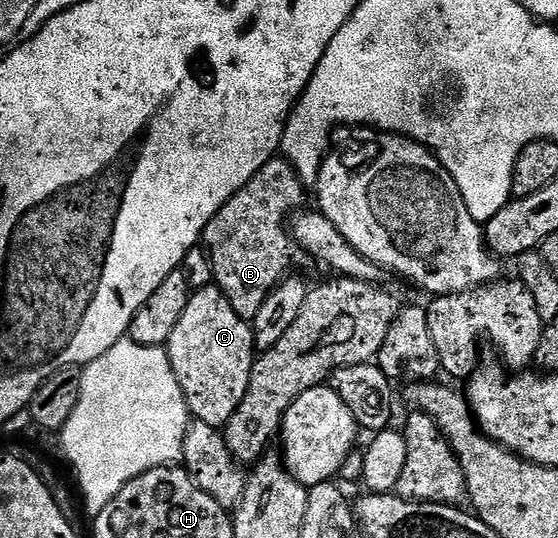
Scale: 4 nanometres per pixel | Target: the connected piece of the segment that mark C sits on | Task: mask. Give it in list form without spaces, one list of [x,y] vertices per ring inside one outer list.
[[[212,284],[192,293],[165,349],[169,364],[179,377],[190,417],[216,428],[226,426],[229,416],[237,412],[237,404],[245,400],[249,376],[257,357],[252,323],[237,316],[227,297]]]

